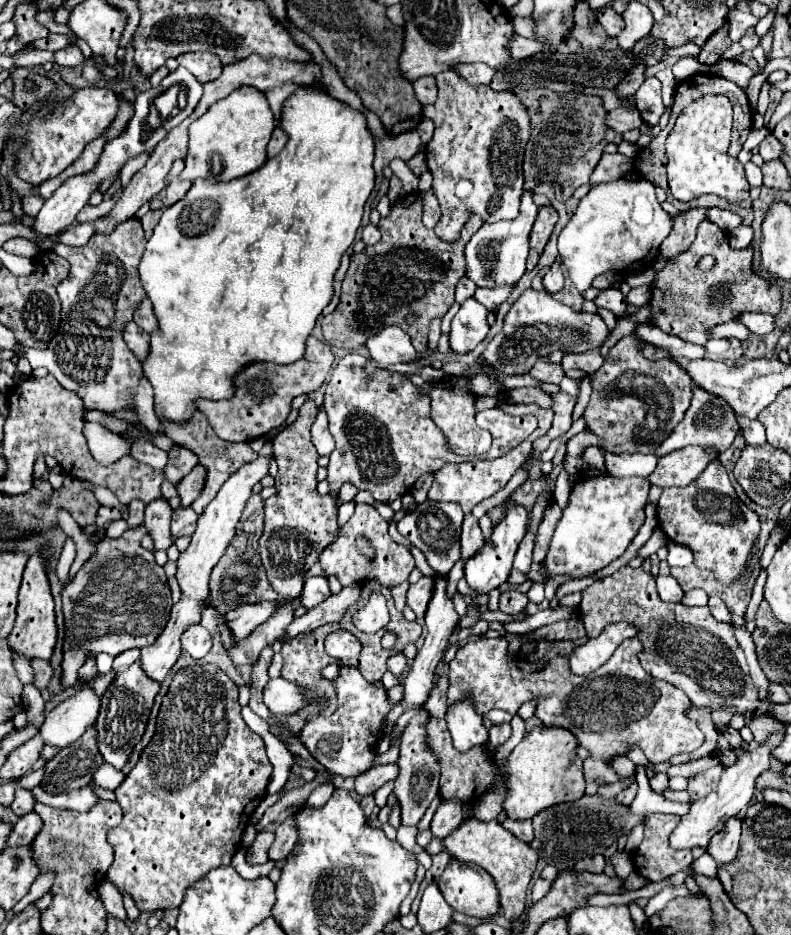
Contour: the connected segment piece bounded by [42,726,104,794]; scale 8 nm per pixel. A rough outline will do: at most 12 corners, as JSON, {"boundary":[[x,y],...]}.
{"boundary":[[96,726],[60,750],[46,766],[50,794],[90,784],[104,758]]}

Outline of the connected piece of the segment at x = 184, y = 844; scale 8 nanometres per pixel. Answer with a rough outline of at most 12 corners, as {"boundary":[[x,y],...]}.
{"boundary":[[182,668],[114,792],[106,880],[180,906],[272,776],[238,686]]}

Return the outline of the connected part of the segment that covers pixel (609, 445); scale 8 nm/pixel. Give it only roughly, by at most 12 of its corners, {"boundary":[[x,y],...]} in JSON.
{"boundary":[[624,336],[594,374],[586,426],[604,450],[654,454],[694,380]]}

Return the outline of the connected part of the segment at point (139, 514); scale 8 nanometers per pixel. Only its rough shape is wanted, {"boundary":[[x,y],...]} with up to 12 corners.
{"boundary":[[140,500],[128,504],[128,526],[144,522],[144,504]]}

